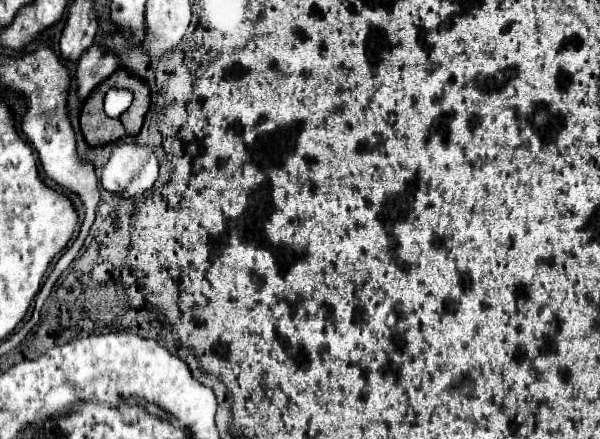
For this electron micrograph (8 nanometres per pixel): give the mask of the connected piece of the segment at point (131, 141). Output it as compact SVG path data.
M123 137L103 167L101 185L121 197L133 197L149 191L157 175L159 159L149 145L137 143L135 137Z

